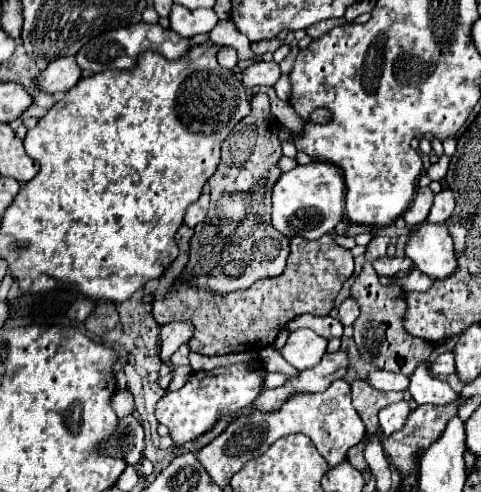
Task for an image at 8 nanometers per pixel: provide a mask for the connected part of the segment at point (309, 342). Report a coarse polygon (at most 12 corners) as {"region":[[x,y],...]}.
{"region":[[311,329],[289,333],[279,353],[303,371],[325,355],[327,339]]}

